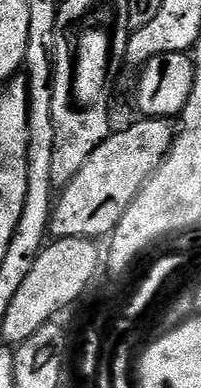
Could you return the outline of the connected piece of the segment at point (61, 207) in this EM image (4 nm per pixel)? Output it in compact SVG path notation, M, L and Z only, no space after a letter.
M140 119L137 125L132 125L129 129L113 132L105 141L86 159L82 171L70 179L68 185L63 186L64 194L57 196L52 210L52 223L50 233L53 238L58 237L87 237L89 239L107 238L116 224L126 215L126 207L134 203L134 199L140 193L140 189L156 173L157 167L168 156L172 149L172 139L174 136L174 125L168 119Z

